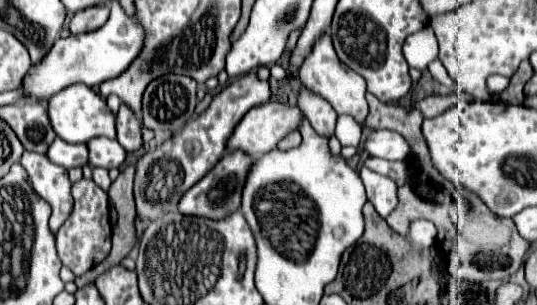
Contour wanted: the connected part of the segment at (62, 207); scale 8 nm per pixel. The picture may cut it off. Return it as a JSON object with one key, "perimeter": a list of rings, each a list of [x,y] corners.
{"perimeter":[[[23,152],[21,166],[27,170],[33,190],[51,204],[53,214],[49,226],[55,232],[73,210],[73,198],[69,192],[71,182],[67,176],[67,168],[53,164],[45,154],[37,152]]]}

